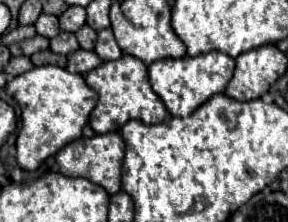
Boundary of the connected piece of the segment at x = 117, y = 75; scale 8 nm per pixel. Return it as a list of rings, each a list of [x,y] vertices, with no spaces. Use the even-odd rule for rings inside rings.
[[[121,56],[113,62],[103,62],[99,68],[91,70],[85,76],[85,82],[99,94],[97,106],[93,108],[89,116],[89,124],[97,134],[105,132],[119,132],[123,124],[129,120],[141,120],[145,124],[159,124],[163,122],[169,112],[165,110],[161,98],[153,92],[149,78],[147,78],[147,66],[137,60],[135,56]]]

